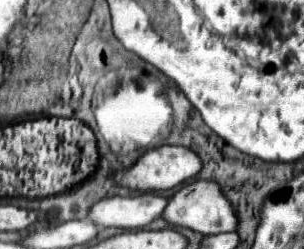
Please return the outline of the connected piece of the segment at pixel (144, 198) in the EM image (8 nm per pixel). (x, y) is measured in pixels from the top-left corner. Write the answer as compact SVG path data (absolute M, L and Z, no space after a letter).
M141 192L133 196L103 198L87 212L87 220L99 228L137 230L157 220L167 206L167 198L155 192Z

